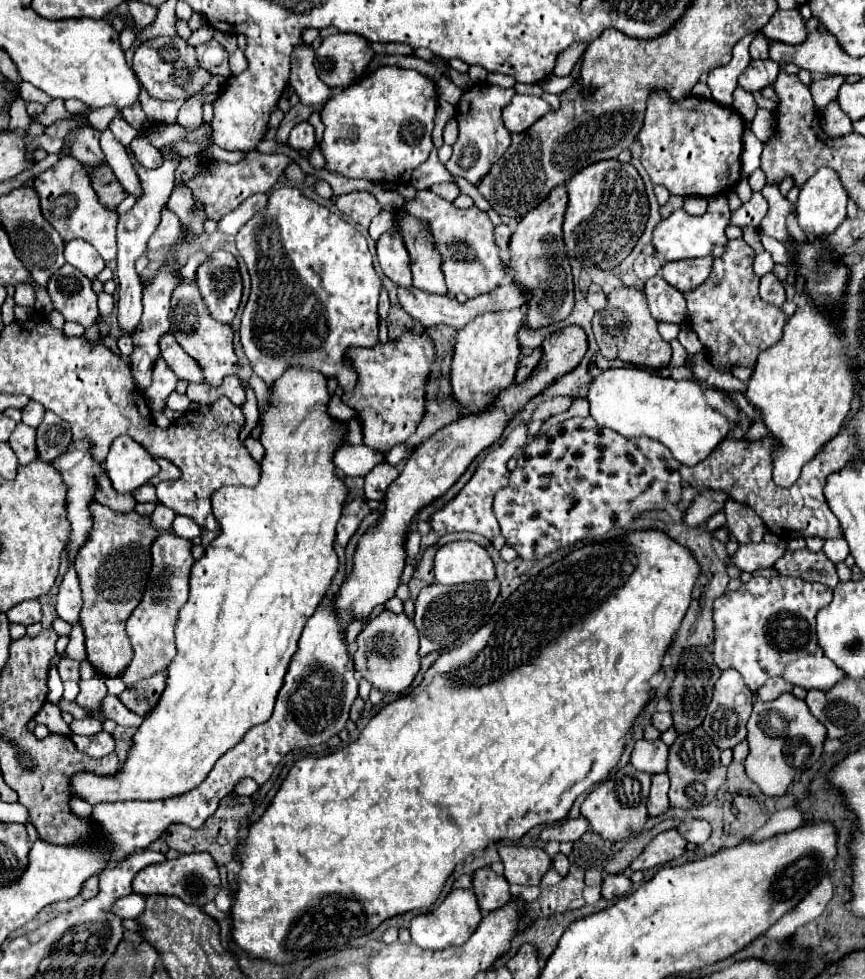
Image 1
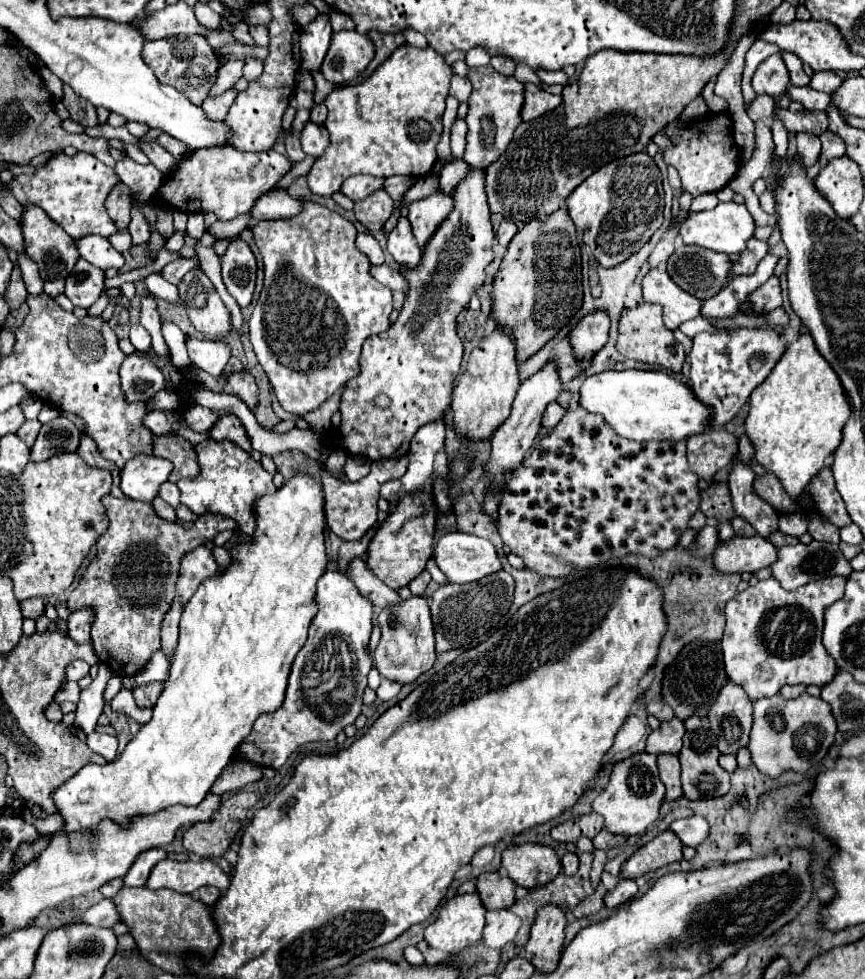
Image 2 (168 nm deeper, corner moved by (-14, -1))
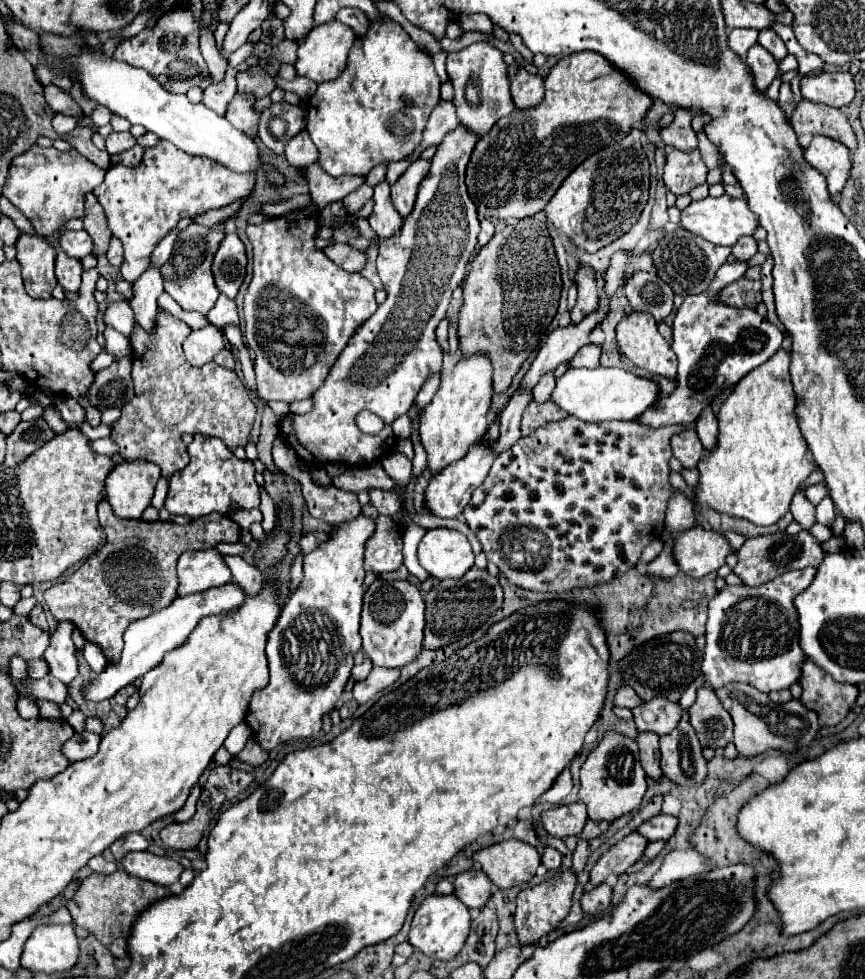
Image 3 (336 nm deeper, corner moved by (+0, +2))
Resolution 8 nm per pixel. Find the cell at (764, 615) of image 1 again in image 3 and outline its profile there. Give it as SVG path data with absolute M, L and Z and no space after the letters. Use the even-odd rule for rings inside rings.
M814 567L788 571L774 577L766 585L724 587L708 605L706 649L702 671L712 689L728 681L742 681L762 693L788 689L800 677L800 661L804 653L798 645L796 609L792 609L794 593L812 583Z

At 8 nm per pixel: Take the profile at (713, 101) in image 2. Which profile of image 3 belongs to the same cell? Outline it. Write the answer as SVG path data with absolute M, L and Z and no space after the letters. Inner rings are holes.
M672 105L669 106L674 111L674 121L670 125L670 131L668 127L662 129L662 139L666 145L672 145L676 149L682 149L682 151L692 151L698 147L698 141L696 141L696 133L692 131L692 115L694 117L694 110L692 109L678 109L678 107Z

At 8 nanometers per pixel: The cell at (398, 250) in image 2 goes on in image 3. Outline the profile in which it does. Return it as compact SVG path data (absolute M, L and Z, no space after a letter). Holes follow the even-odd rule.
M380 181L376 187L374 187L374 209L372 209L372 215L368 217L370 221L370 227L382 237L382 239L388 239L392 237L394 233L400 231L400 225L402 225L402 217L400 213L394 209L392 201L390 201L390 185L388 181Z

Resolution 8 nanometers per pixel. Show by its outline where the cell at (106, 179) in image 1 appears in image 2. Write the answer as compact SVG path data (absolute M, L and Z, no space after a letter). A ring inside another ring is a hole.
M118 182L110 196L106 198L106 210L110 214L110 218L116 222L116 226L120 230L128 228L130 224L130 208L132 208L132 202L130 202L130 190L126 184Z

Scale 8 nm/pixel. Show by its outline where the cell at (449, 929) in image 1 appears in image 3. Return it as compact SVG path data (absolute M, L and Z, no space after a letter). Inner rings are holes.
M430 895L422 901L422 905L414 913L408 941L414 949L422 951L424 955L428 955L432 959L446 961L446 959L452 959L460 953L460 949L468 937L468 931L470 931L468 907L464 907L464 903L458 897L454 897L454 895Z

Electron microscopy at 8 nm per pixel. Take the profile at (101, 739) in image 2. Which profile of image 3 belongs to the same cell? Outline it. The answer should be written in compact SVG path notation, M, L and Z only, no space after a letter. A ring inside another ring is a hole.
M80 731L80 733L74 733L66 743L62 743L60 751L70 763L76 763L96 755L98 743L100 743L100 735L90 731Z

